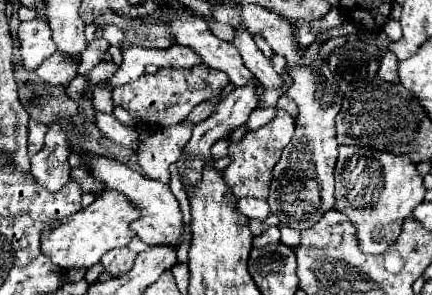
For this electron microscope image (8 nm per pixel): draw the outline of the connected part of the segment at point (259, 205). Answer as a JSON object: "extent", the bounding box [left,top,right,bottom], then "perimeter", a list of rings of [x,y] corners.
{"extent":[239,198,269,222],"perimeter":[[[241,198],[239,200],[239,210],[247,218],[255,218],[255,220],[261,220],[261,222],[269,216],[267,200],[259,200],[259,198]]]}

